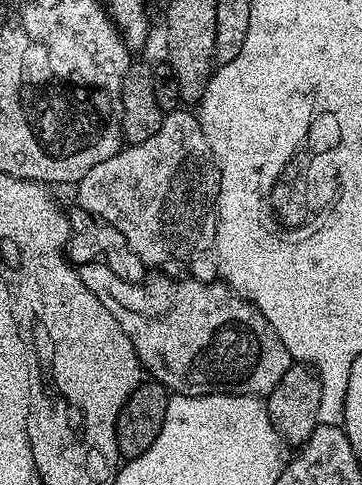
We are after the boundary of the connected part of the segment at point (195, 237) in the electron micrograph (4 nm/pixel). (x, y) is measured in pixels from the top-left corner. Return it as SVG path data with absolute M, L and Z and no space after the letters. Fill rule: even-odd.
M175 110L164 113L161 128L157 128L157 132L153 132L153 136L149 136L149 140L144 142L132 142L124 145L123 149L117 151L113 156L109 156L109 160L101 160L101 164L97 164L97 168L89 168L89 172L85 172L85 176L78 182L77 190L79 190L78 209L88 210L90 214L108 222L109 225L115 226L117 232L121 232L121 236L125 236L125 240L129 240L129 248L133 248L133 252L137 252L137 256L141 256L141 260L149 268L157 269L164 275L173 278L196 278L198 282L214 282L216 281L219 266L215 263L215 224L217 221L217 203L219 201L219 165L213 156L213 148L209 148L209 140L205 140L205 132L201 128L198 117L194 113L191 114L187 110Z

